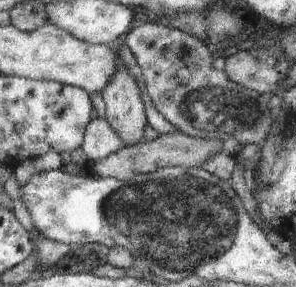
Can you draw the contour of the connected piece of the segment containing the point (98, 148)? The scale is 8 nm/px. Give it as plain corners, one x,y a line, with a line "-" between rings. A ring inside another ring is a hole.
92,119
83,136
82,148
86,150
88,159
99,161
109,154
118,152
123,146
123,141
110,128
105,119

